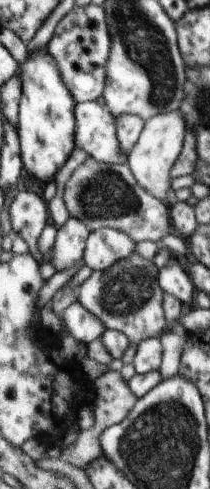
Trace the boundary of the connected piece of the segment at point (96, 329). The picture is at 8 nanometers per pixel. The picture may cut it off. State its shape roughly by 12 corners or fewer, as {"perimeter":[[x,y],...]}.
{"perimeter":[[80,302],[62,314],[66,329],[91,346],[108,329]]}

